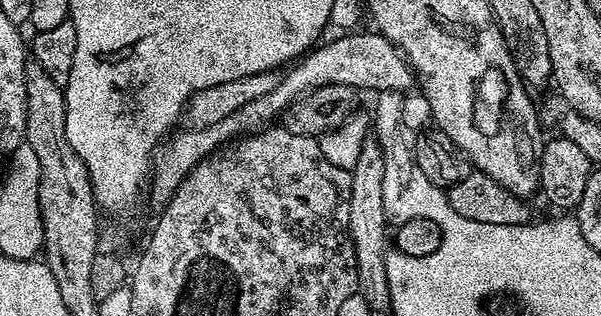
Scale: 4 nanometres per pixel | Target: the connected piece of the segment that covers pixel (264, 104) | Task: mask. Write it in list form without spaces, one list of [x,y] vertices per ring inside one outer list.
[[[377,31],[350,33],[347,37],[338,37],[335,41],[328,42],[327,45],[321,45],[319,44],[313,51],[307,52],[297,64],[290,67],[295,67],[295,69],[287,68],[285,70],[285,72],[287,71],[286,77],[284,73],[284,76],[276,83],[276,87],[272,87],[272,91],[250,101],[238,113],[232,114],[228,119],[215,125],[202,125],[197,127],[198,129],[188,130],[187,133],[175,132],[169,140],[159,144],[156,156],[152,161],[156,173],[158,169],[159,202],[169,201],[181,185],[182,180],[189,176],[191,169],[197,168],[202,161],[217,154],[219,152],[217,149],[225,141],[232,140],[234,136],[237,138],[243,131],[257,130],[259,127],[273,122],[270,121],[273,117],[274,120],[281,118],[292,102],[309,93],[311,89],[319,89],[321,85],[351,85],[356,91],[363,91],[362,89],[399,91],[398,89],[406,89],[410,84],[412,86],[415,84],[414,71],[410,68],[409,61],[403,57],[401,49],[398,49],[388,38]]]

